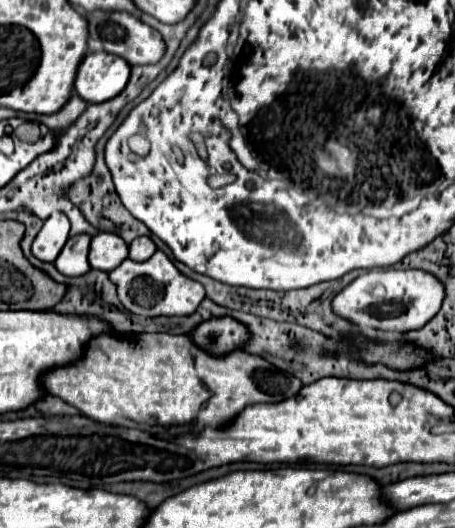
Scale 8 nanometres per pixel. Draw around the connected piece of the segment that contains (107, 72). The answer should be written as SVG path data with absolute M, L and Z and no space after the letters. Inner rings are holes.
M88 53L76 75L76 93L86 103L100 103L118 97L130 81L130 65L110 53Z

